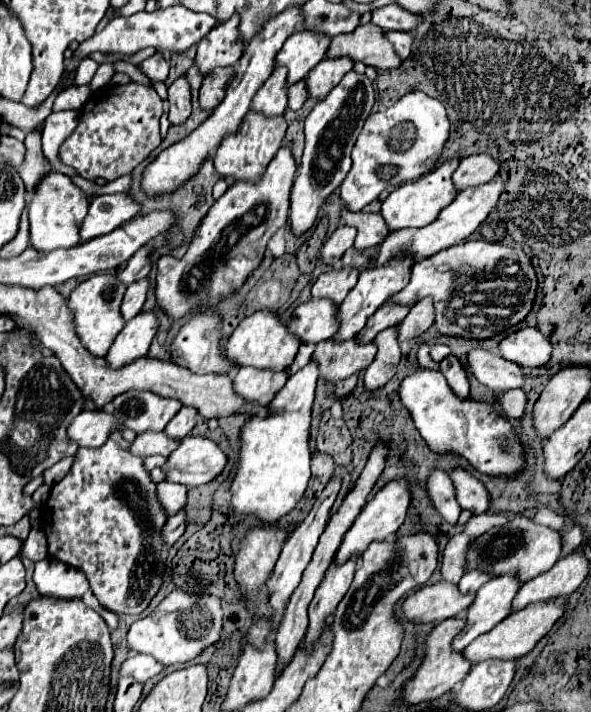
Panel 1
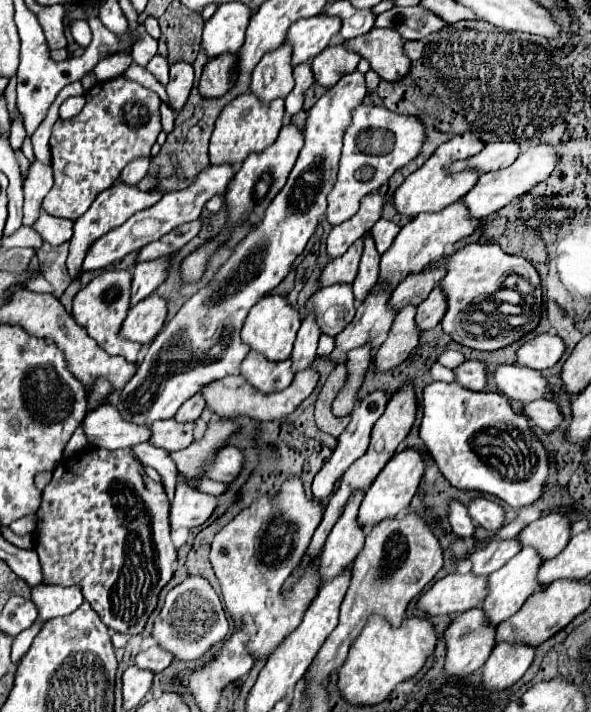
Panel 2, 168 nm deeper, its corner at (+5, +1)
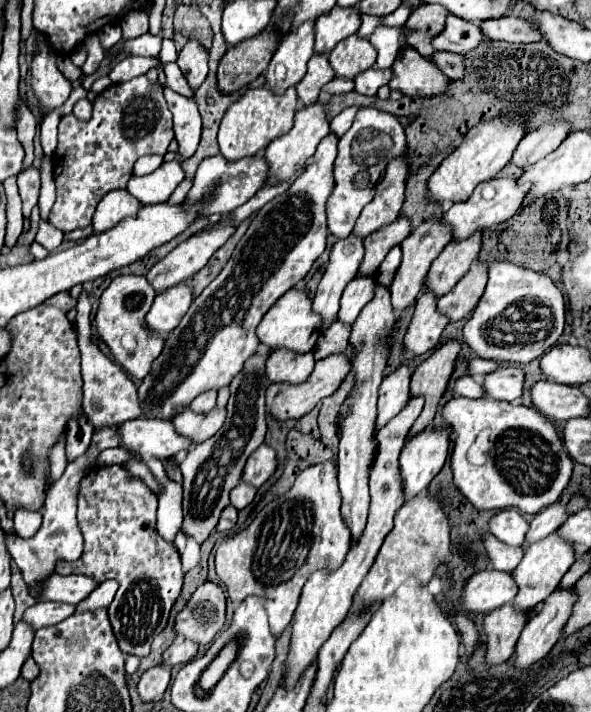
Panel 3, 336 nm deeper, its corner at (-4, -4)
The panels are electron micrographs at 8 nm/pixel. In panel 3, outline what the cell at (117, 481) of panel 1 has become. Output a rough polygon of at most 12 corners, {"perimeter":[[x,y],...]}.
{"perimeter":[[124,467],[78,493],[84,553],[56,573],[120,581],[108,615],[146,657],[184,577],[156,495]]}

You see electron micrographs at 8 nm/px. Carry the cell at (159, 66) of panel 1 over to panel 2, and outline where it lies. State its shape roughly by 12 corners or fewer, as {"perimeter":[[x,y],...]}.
{"perimeter":[[153,56],[145,66],[161,84],[169,80],[169,62]]}

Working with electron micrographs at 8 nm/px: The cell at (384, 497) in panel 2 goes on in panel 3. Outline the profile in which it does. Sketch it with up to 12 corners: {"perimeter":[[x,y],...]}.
{"perimeter":[[426,427],[400,453],[404,497],[430,485],[452,429]]}

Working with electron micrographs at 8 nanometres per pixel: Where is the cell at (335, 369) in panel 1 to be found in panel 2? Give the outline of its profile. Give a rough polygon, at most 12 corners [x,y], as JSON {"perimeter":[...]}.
{"perimeter":[[389,288],[367,296],[329,354],[345,364],[351,350],[389,332],[395,312]]}

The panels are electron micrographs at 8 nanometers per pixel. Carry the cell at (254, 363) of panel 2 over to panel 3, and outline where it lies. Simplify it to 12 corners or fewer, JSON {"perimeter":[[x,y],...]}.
{"perimeter":[[276,349],[266,361],[272,383],[298,385],[314,369],[314,353]]}

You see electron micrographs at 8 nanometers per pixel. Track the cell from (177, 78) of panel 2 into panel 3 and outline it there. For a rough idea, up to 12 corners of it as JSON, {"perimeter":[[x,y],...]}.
{"perimeter":[[188,41],[178,67],[192,89],[208,75],[208,51]]}

